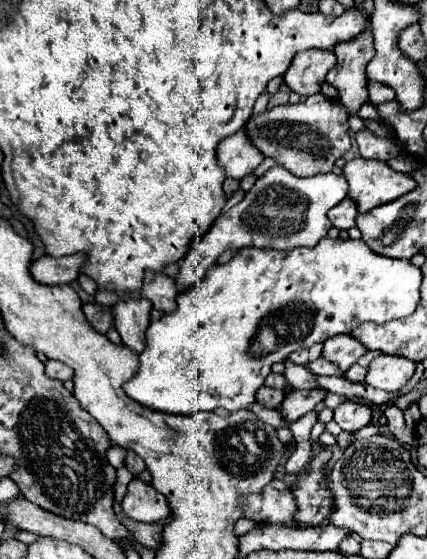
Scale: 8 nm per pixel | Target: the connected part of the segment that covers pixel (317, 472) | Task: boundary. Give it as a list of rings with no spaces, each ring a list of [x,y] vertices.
[[[322,450],[312,462],[306,474],[298,476],[298,482],[292,486],[298,500],[298,526],[318,526],[332,512],[332,494],[326,484],[326,464],[332,452]]]

